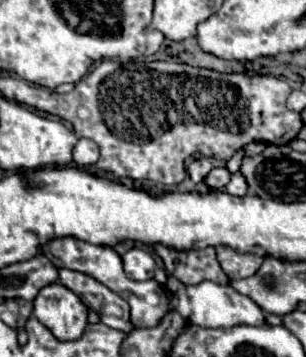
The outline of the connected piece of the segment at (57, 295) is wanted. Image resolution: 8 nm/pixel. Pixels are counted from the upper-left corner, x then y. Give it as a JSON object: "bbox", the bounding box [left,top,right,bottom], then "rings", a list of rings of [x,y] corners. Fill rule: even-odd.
{"bbox":[33,282,87,340],"rings":[[[53,282],[39,290],[33,300],[35,318],[47,326],[59,340],[81,338],[87,326],[87,306],[81,298],[65,288],[61,282]]]}

